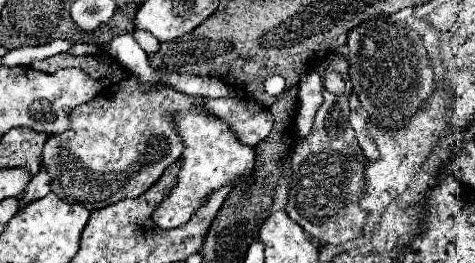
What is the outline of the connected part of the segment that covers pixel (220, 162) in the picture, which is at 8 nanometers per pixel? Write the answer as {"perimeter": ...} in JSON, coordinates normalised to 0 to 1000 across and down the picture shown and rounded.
{"perimeter":[[[408,395],[392,426],[366,426],[362,456],[371,471],[371,502],[387,540],[375,700],[358,722],[358,738],[337,768],[337,783],[320,806],[320,837],[337,867],[375,867],[392,852],[408,806],[467,707],[509,707],[531,684],[535,662],[535,601],[539,578],[531,555],[518,555],[501,532],[501,517],[480,494],[484,479],[463,449],[446,449],[421,395]]]}

